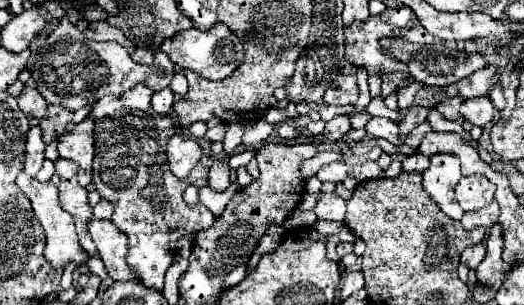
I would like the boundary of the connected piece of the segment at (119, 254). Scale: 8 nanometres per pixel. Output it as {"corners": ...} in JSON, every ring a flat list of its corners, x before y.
{"corners":[[91,217,91,221,87,225,89,225,89,233,93,237,93,243,97,245,99,257,105,263,107,273,115,281,135,279,137,275,125,263,125,255,127,255,127,237,125,237,125,233,119,231,109,219,99,221,99,219]]}

